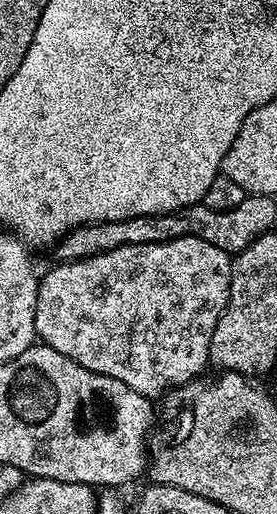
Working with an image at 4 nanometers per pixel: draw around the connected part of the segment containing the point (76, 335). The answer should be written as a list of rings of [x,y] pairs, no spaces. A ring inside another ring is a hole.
[[[195,235],[163,243],[125,243],[92,257],[55,262],[55,267],[38,281],[35,336],[84,369],[104,377],[116,377],[116,381],[122,381],[128,389],[136,389],[141,395],[155,397],[169,387],[185,388],[208,367],[206,295],[230,294],[231,262],[231,252],[216,249],[216,245]]]

